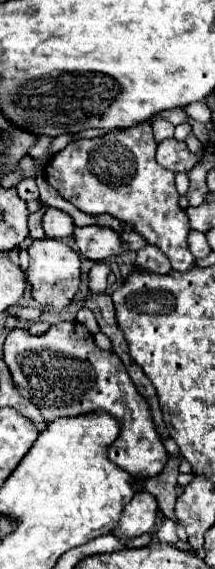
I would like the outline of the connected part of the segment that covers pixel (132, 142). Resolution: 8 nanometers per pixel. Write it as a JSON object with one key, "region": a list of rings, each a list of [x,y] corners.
{"region":[[[145,121],[121,133],[107,133],[95,139],[77,139],[63,151],[53,155],[45,167],[45,179],[59,195],[71,201],[87,215],[109,213],[121,221],[133,223],[147,243],[161,247],[175,271],[193,267],[193,255],[187,247],[189,218],[179,207],[179,193],[175,189],[175,173],[163,169],[155,161],[157,143],[153,141],[151,125]]]}

